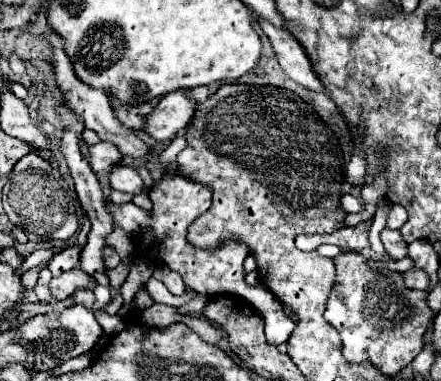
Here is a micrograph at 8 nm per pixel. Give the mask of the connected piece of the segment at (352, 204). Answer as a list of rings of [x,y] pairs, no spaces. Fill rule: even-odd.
[[[343,195],[343,197],[341,197],[341,207],[343,207],[347,213],[361,213],[361,211],[365,209],[365,205],[363,205],[359,199],[355,199],[353,195]]]

